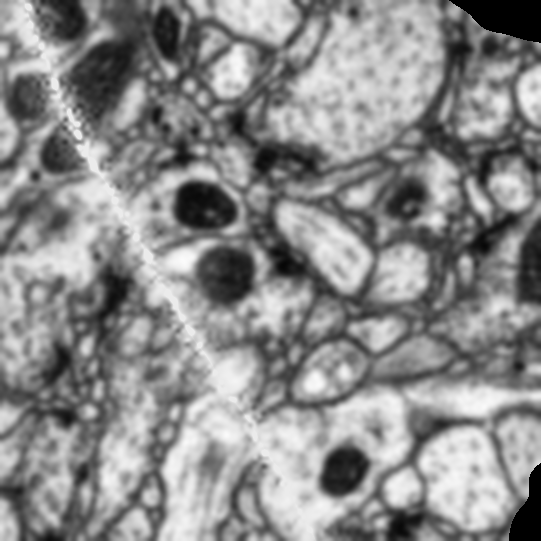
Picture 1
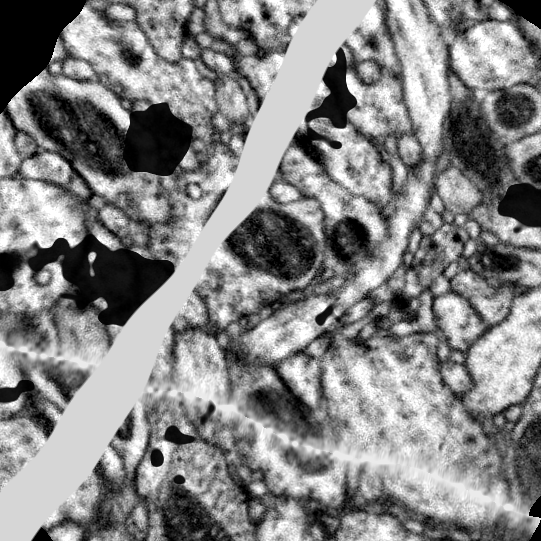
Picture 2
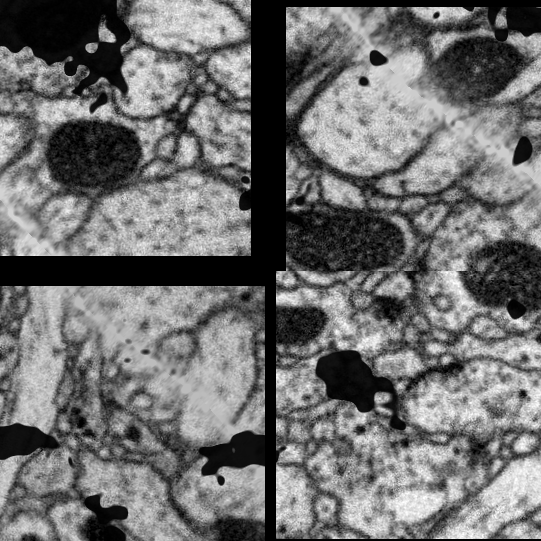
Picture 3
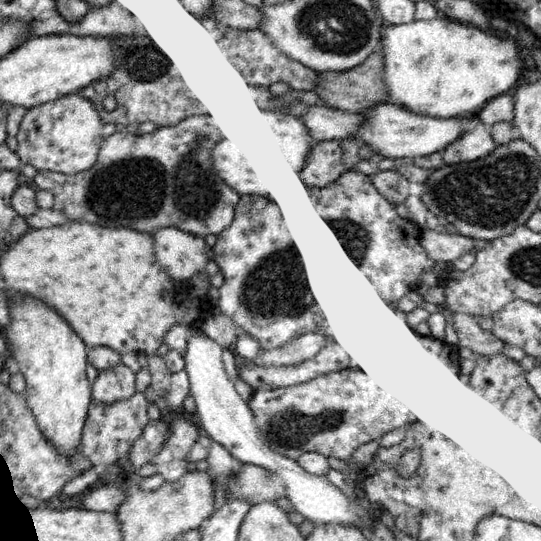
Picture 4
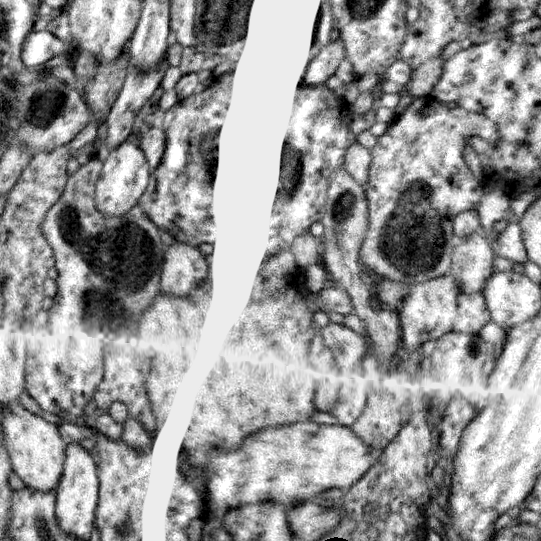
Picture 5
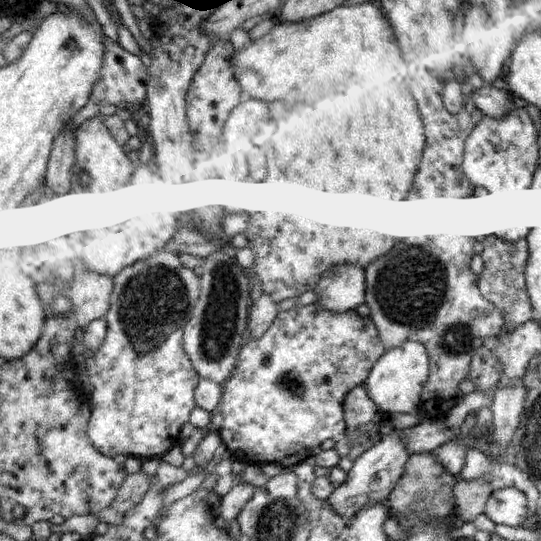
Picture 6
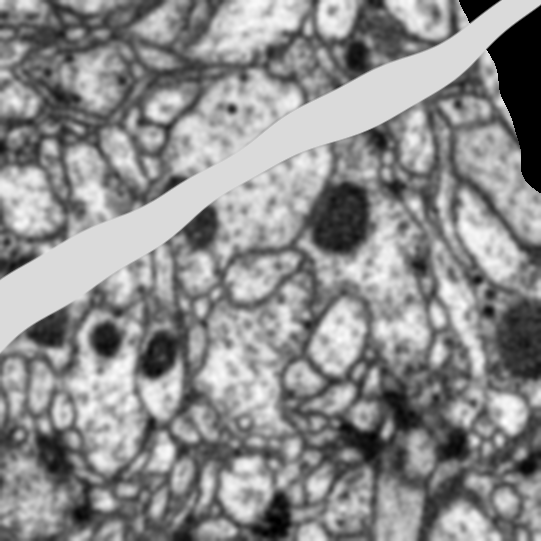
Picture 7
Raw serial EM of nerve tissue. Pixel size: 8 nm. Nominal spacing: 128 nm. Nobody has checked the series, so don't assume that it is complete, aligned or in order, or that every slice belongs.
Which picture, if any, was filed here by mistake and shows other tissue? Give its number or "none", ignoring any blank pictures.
none

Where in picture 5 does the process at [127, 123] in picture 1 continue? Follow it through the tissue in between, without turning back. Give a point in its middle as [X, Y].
[472, 262]

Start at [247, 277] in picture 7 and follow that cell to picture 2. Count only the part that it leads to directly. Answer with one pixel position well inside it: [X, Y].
[298, 373]

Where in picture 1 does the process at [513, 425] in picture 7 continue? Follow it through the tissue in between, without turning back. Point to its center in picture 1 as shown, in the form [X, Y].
[404, 491]

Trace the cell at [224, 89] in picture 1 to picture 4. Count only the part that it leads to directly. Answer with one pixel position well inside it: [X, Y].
[119, 381]

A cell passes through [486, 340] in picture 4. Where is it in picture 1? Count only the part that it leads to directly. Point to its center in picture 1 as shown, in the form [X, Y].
[135, 340]

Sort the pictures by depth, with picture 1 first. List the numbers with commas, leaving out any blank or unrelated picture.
1, 2, 3, 4, 5, 6, 7

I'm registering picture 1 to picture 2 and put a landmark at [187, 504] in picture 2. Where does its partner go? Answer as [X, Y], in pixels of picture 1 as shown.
[509, 293]

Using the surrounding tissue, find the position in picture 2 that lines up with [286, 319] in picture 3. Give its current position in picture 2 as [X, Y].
[104, 39]

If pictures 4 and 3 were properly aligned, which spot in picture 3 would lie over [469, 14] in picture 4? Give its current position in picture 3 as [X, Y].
[320, 68]

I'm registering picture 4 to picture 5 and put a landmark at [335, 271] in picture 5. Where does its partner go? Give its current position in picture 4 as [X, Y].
[224, 361]

